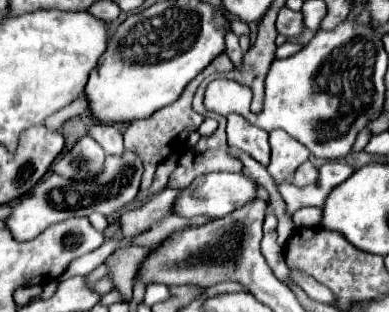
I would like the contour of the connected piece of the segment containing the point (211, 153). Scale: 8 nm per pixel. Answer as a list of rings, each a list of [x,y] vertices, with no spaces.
[[[207,77],[200,84],[194,95],[192,106],[195,112],[201,114],[202,116],[215,118],[215,120],[219,122],[219,128],[217,128],[211,136],[201,138],[197,146],[191,146],[191,148],[189,148],[189,150],[187,150],[187,152],[179,158],[175,172],[169,176],[169,184],[167,184],[169,188],[187,188],[187,186],[189,186],[189,184],[197,178],[197,176],[201,176],[201,174],[209,174],[209,172],[241,172],[241,170],[243,170],[241,162],[239,162],[239,160],[235,160],[235,158],[231,158],[231,156],[227,154],[227,134],[225,134],[225,124],[227,124],[227,118],[208,111],[203,103],[203,94],[209,83],[210,77]]]

